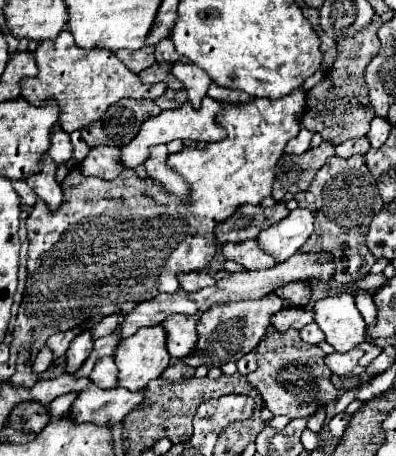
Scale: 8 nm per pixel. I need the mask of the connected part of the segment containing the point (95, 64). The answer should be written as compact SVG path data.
M61 31L55 41L39 43L35 51L35 61L39 67L37 77L25 77L21 81L23 97L33 105L43 105L45 101L55 101L59 105L59 125L67 133L83 129L97 121L111 103L131 97L131 99L157 99L165 93L165 83L143 85L135 73L131 73L113 51L107 49L81 49L75 45L69 31Z

